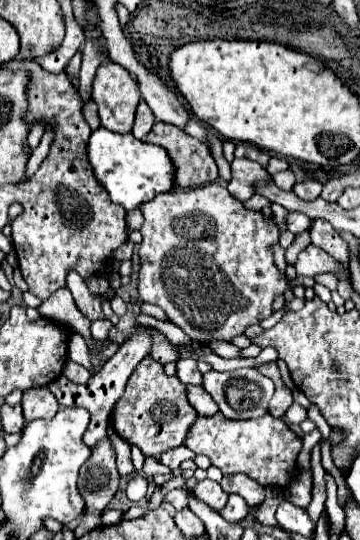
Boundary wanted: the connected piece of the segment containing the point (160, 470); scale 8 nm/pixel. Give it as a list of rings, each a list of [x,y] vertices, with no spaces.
[[[148,457],[145,459],[143,472],[147,477],[151,477],[155,474],[168,475],[171,470],[154,458]]]

